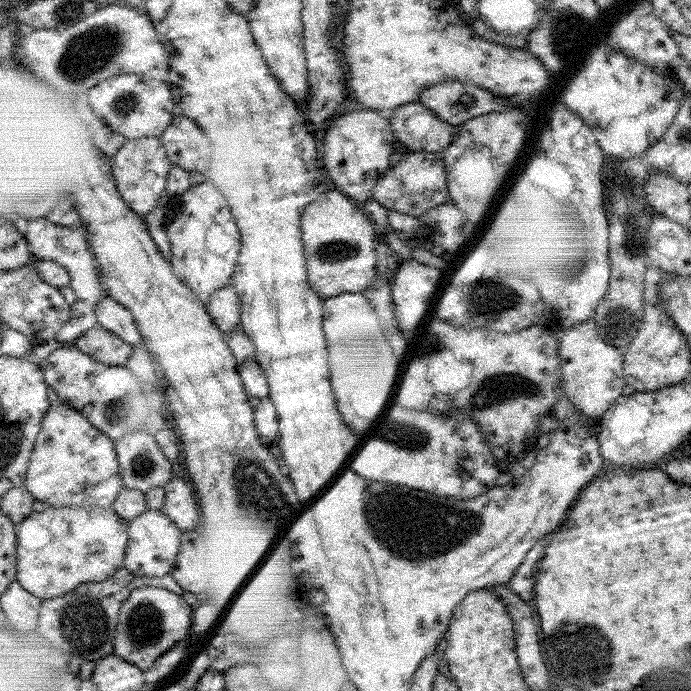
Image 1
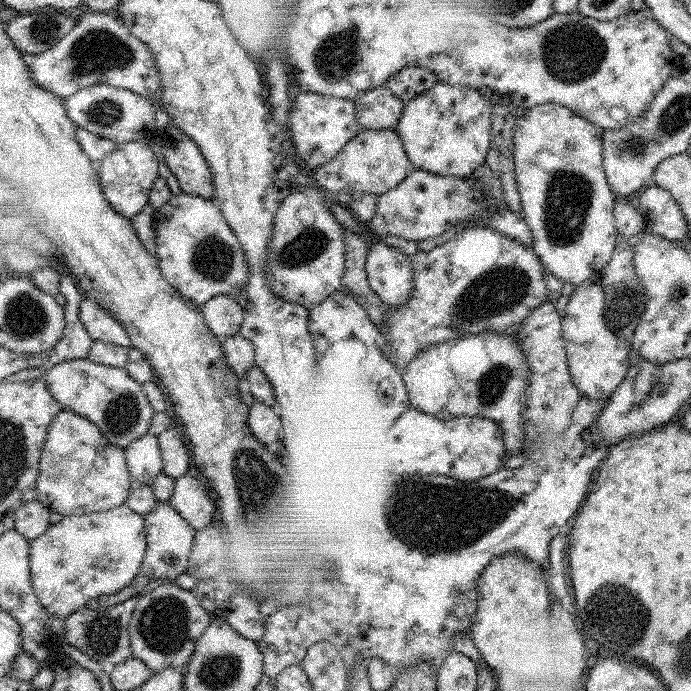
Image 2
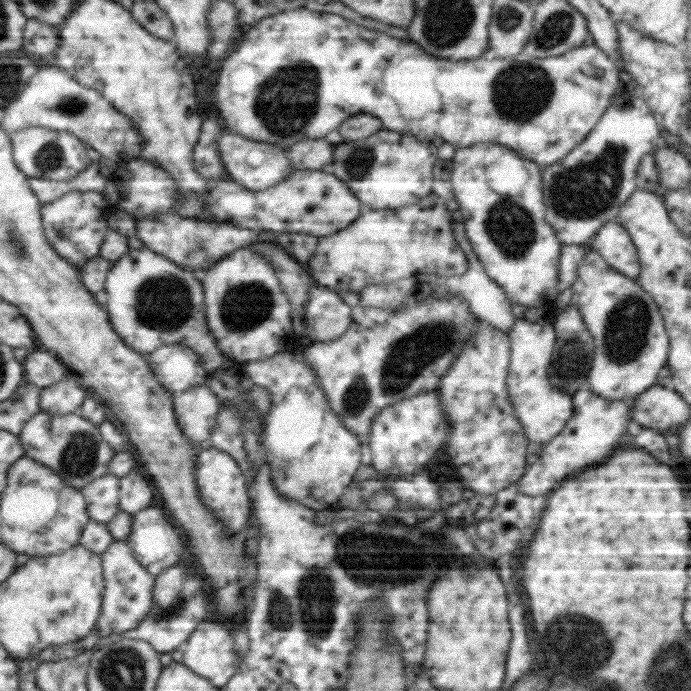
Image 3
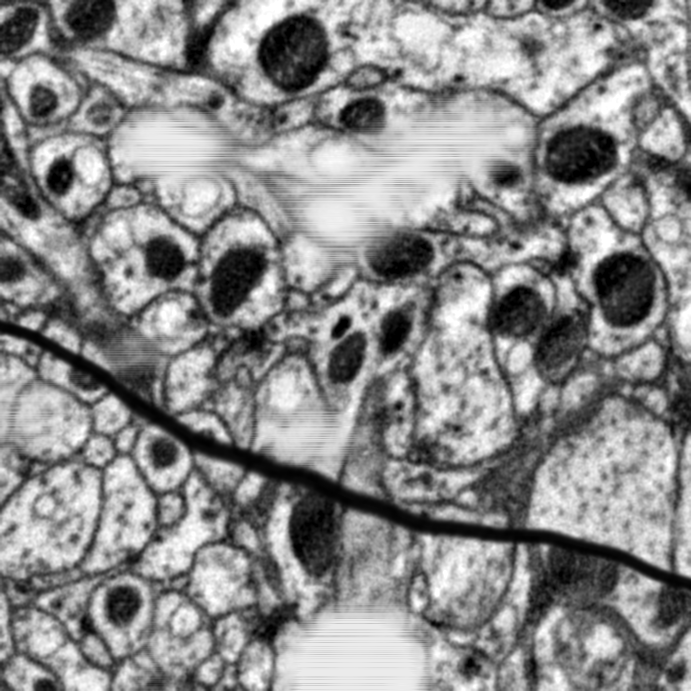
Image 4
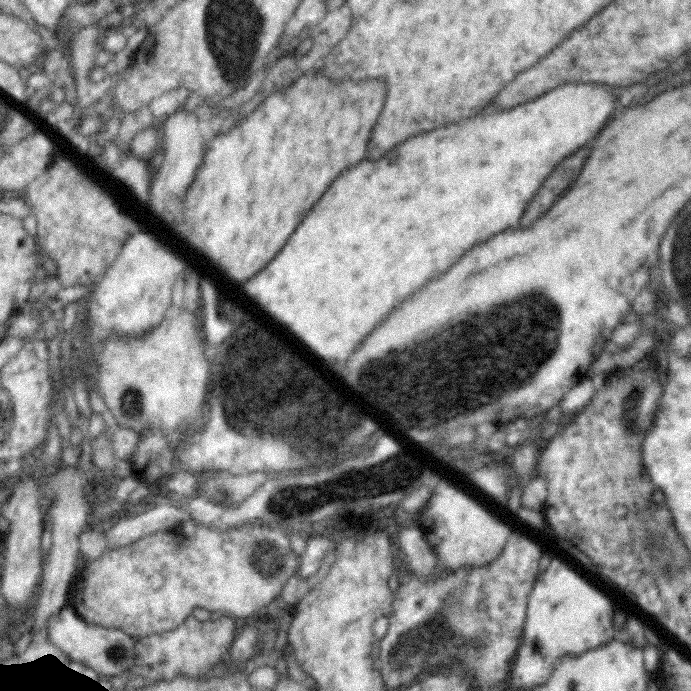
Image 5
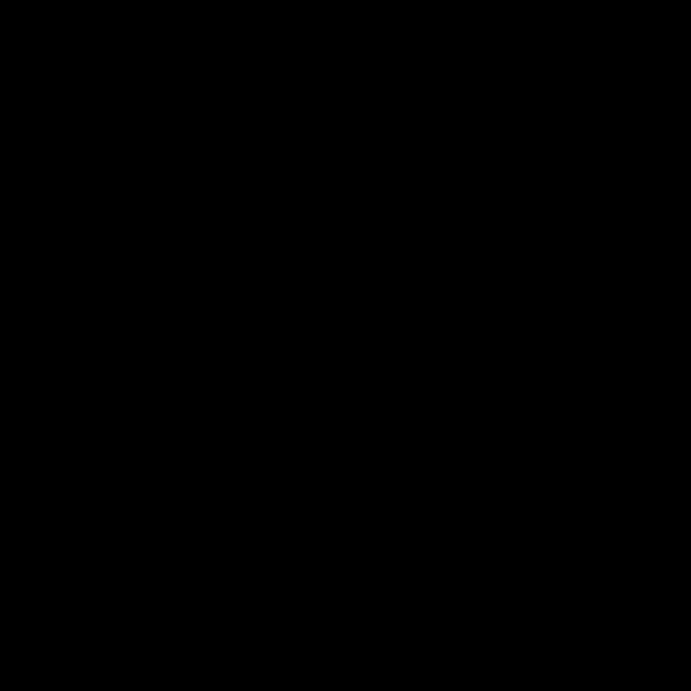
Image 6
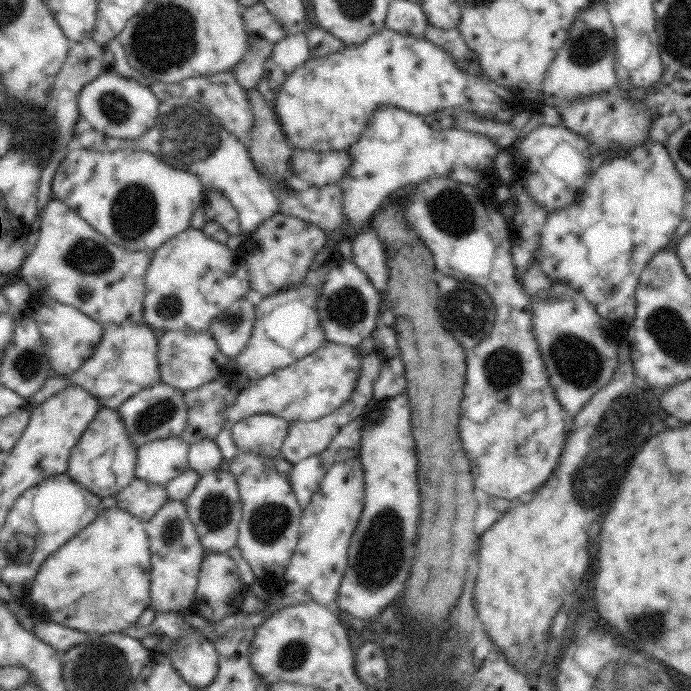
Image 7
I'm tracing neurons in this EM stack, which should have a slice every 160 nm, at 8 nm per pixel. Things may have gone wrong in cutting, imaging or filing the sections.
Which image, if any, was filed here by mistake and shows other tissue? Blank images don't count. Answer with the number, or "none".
5

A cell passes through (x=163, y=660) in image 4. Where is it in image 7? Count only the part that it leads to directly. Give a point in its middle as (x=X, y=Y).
(x=194, y=660)

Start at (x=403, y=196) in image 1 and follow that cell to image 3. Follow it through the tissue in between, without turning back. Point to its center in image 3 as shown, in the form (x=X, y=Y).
(x=288, y=208)

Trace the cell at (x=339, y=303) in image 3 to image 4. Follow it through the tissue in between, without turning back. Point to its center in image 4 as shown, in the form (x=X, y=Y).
(x=308, y=264)

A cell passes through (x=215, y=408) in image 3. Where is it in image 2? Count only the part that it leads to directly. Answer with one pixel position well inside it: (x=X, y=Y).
(x=238, y=352)

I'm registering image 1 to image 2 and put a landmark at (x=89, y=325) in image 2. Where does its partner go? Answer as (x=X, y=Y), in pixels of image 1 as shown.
(x=92, y=314)

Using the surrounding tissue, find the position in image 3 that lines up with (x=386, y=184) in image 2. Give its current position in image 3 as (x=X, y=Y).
(x=340, y=227)

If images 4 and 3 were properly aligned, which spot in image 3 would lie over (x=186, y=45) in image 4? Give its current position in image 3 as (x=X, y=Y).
(x=178, y=94)

